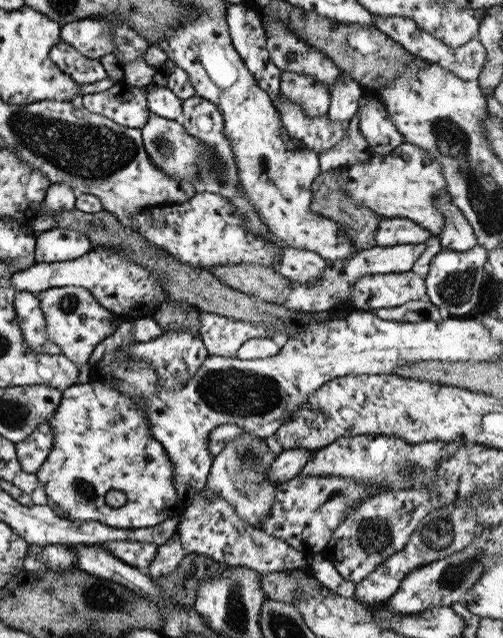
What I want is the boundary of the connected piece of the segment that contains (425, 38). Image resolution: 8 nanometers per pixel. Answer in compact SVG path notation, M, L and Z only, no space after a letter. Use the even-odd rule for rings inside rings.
M377 16L374 17L374 27L388 35L393 41L399 42L411 55L418 59L425 59L430 63L440 65L443 69L454 73L459 79L469 81L477 80L481 75L481 70L487 61L485 47L479 42L478 36L472 37L466 44L452 48L445 45L433 34L421 29L412 19L401 16Z

